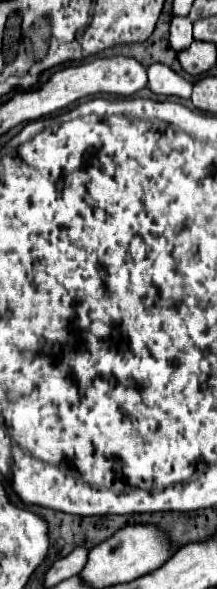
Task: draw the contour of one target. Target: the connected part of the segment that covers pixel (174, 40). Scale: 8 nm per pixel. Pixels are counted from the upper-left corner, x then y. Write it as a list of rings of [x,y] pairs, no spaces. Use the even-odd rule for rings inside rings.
[[[173,17],[171,27],[169,27],[169,45],[175,53],[187,49],[193,43],[193,35],[191,35],[191,21],[189,17]]]

